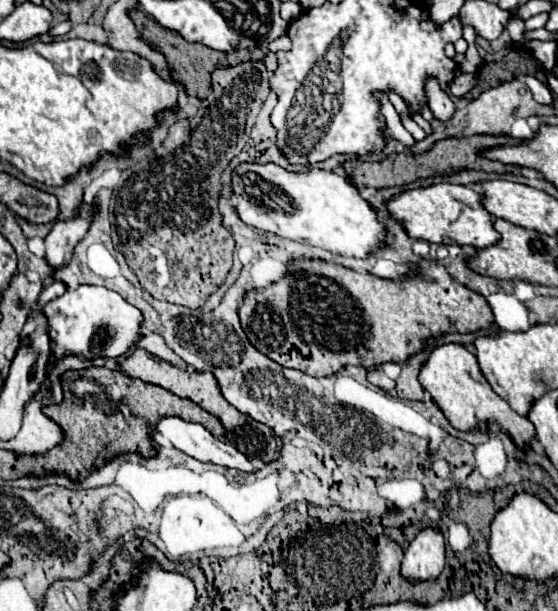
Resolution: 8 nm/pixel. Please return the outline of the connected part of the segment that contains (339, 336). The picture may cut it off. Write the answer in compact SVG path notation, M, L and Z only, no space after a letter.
M296 261L294 269L282 281L246 295L246 301L238 311L242 329L260 353L282 367L298 369L312 377L330 377L348 365L370 369L388 361L406 363L408 357L426 347L430 337L440 339L450 331L476 333L494 323L488 301L480 293L474 293L452 279L440 263L420 261L418 271L420 273L414 279L384 281L326 261Z

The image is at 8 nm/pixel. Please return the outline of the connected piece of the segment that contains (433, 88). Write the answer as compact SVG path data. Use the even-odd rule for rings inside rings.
M430 81L430 85L426 85L426 95L430 97L428 107L430 107L434 119L438 119L440 123L450 121L454 115L454 103L452 103L450 95L444 89L438 89L438 85L434 85L434 81Z

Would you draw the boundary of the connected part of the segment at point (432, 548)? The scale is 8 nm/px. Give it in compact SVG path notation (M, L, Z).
M436 529L422 531L408 547L400 573L408 581L434 581L444 569L444 537Z

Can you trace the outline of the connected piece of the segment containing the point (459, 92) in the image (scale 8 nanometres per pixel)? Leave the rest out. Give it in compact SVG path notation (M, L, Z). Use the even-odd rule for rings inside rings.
M462 73L459 77L456 76L449 86L450 93L455 97L464 96L477 84L476 78L465 73Z

